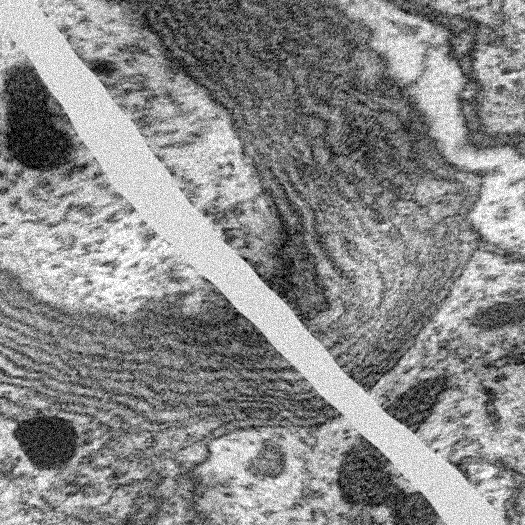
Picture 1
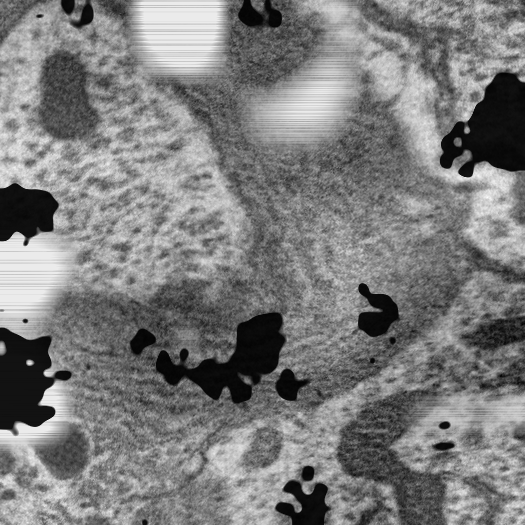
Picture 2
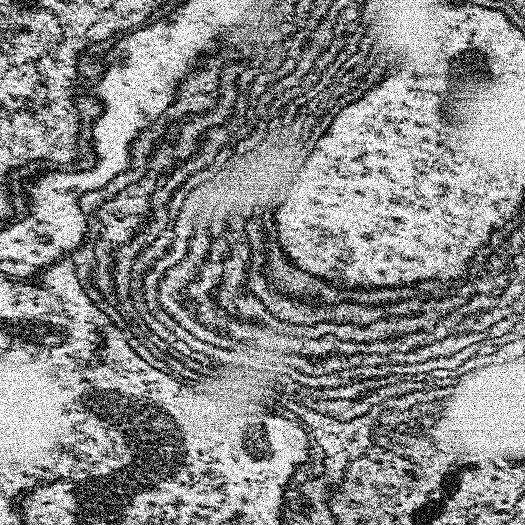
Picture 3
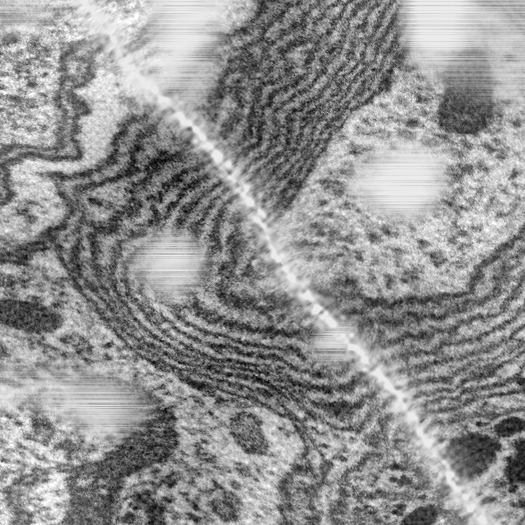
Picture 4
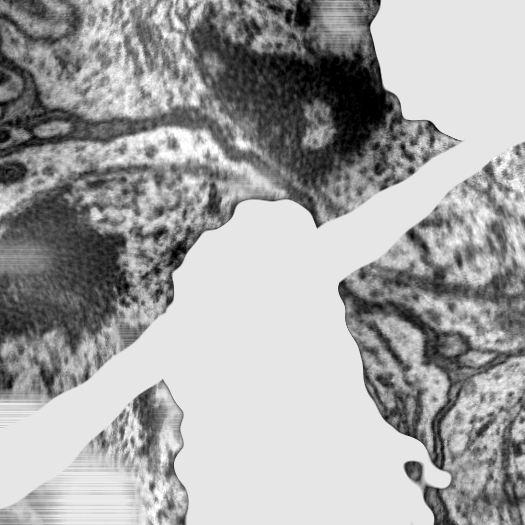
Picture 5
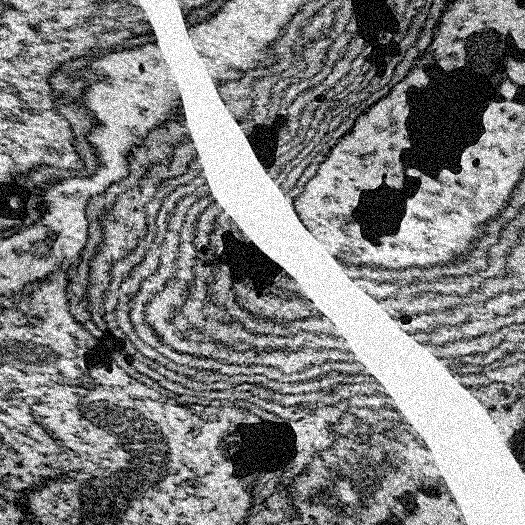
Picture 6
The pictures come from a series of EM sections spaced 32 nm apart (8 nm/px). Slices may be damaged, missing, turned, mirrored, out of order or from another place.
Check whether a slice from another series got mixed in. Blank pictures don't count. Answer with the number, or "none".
5

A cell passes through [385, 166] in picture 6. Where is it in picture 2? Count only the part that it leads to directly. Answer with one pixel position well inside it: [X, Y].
[104, 181]

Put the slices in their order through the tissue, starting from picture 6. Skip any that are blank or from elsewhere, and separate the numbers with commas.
6, 3, 4, 2, 1

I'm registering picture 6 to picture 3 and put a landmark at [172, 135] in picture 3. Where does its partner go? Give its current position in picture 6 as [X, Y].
[158, 147]

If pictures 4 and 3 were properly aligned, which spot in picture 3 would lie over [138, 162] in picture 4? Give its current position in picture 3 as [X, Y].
[145, 163]

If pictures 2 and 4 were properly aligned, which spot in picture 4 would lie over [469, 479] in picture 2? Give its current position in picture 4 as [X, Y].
[41, 471]

